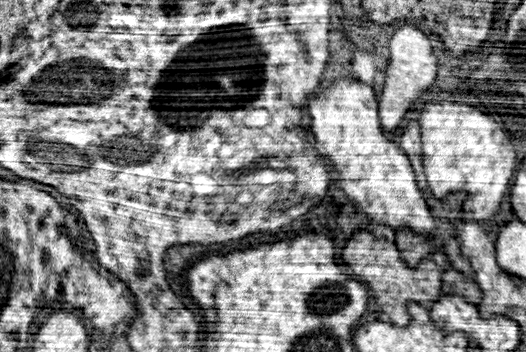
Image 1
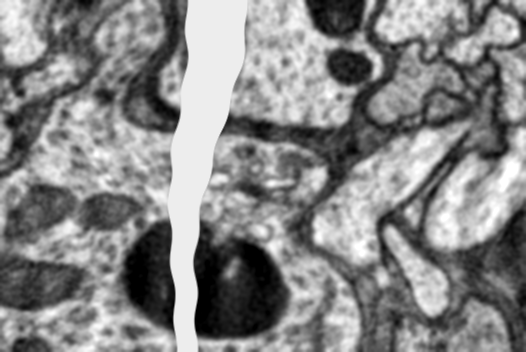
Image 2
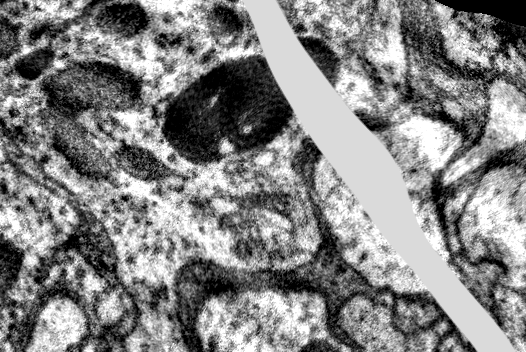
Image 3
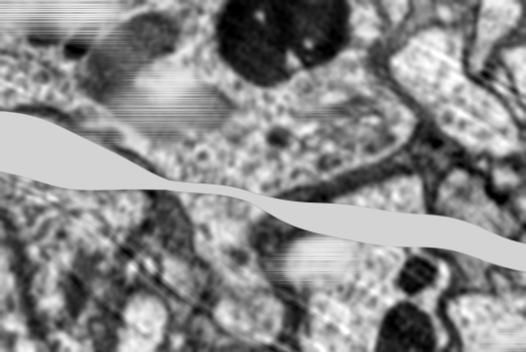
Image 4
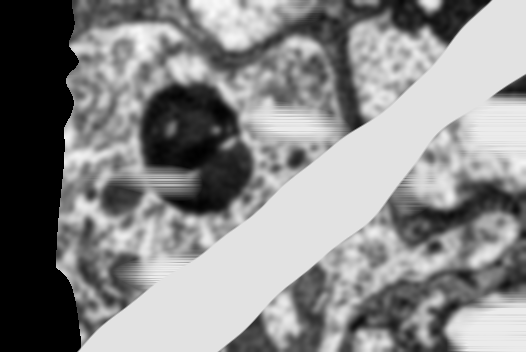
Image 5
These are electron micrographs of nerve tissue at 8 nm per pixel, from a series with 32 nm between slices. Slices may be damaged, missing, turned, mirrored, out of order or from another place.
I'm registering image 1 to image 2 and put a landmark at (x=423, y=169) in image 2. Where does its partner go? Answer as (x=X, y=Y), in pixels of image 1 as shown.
(x=404, y=181)

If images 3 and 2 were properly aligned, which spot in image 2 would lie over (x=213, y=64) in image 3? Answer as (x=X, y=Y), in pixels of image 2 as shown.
(x=141, y=326)

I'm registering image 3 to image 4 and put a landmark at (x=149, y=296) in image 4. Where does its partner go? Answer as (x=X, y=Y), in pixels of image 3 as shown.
(x=69, y=299)

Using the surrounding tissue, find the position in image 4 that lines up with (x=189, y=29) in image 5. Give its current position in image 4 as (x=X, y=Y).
(x=403, y=27)

